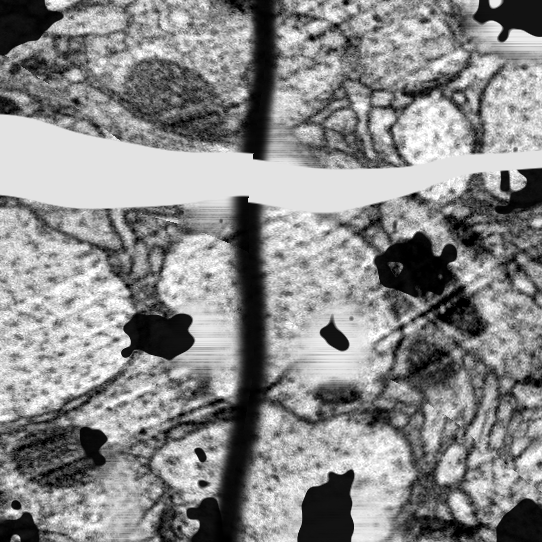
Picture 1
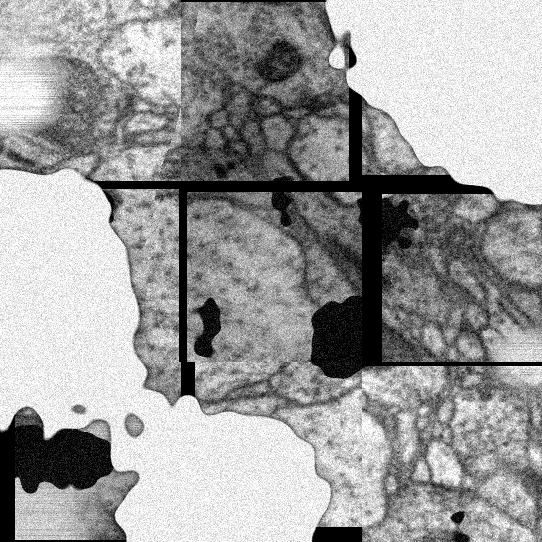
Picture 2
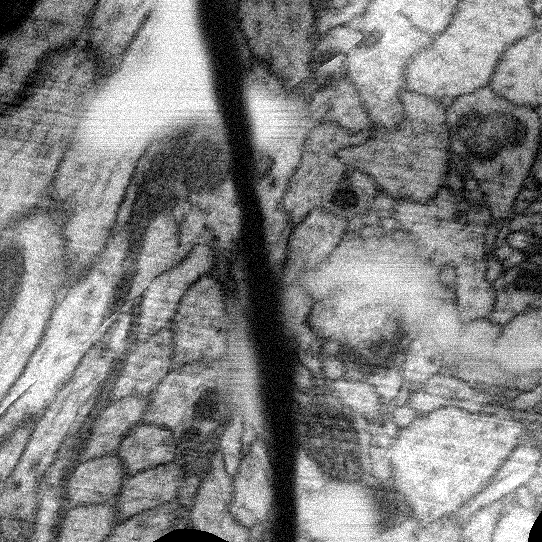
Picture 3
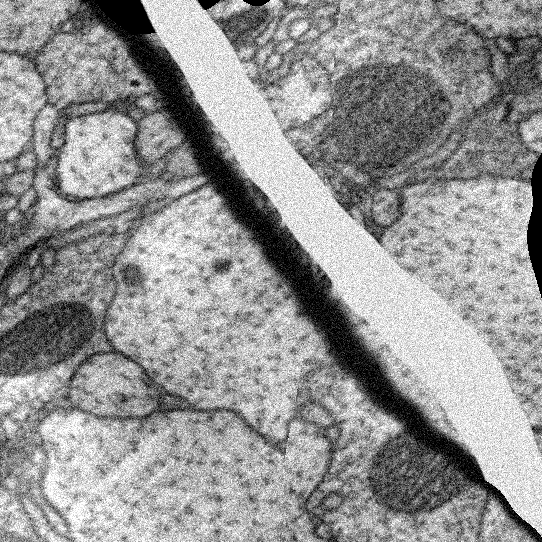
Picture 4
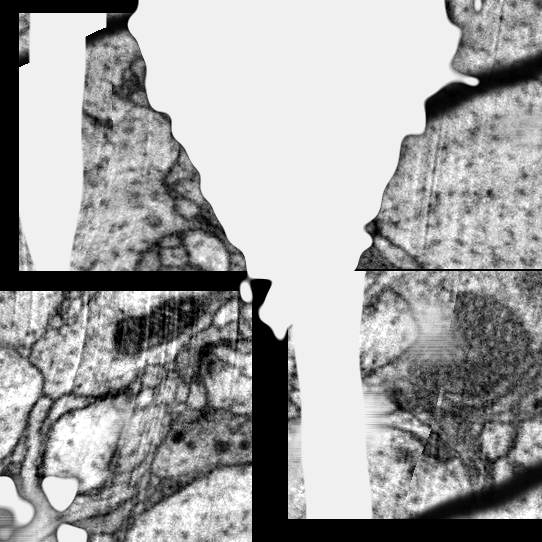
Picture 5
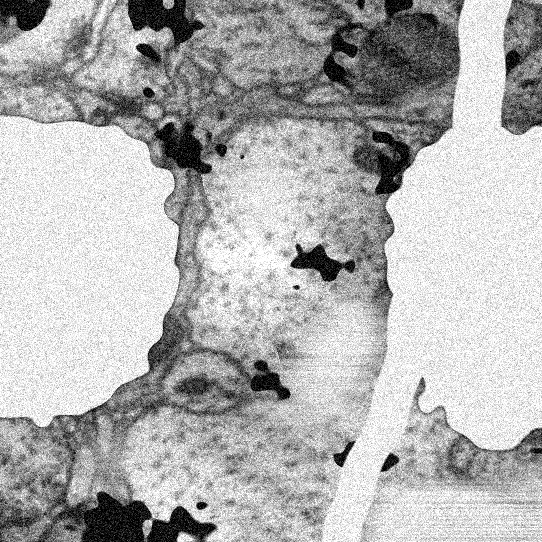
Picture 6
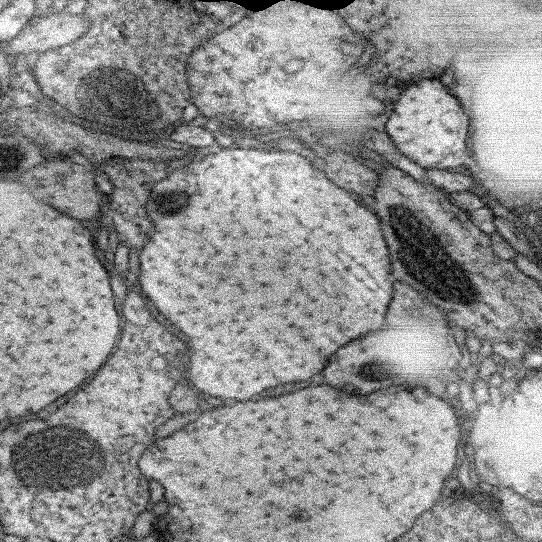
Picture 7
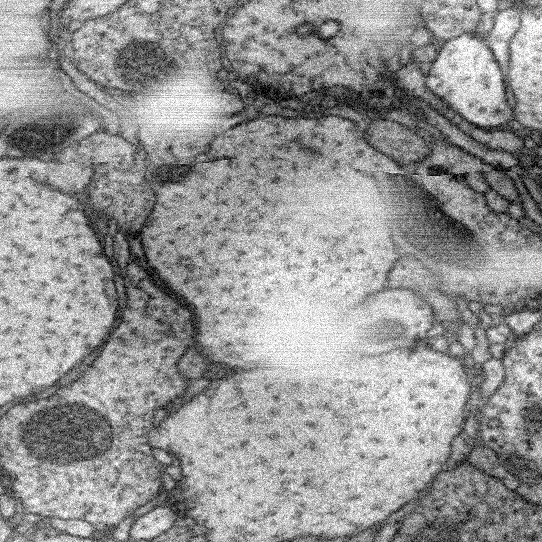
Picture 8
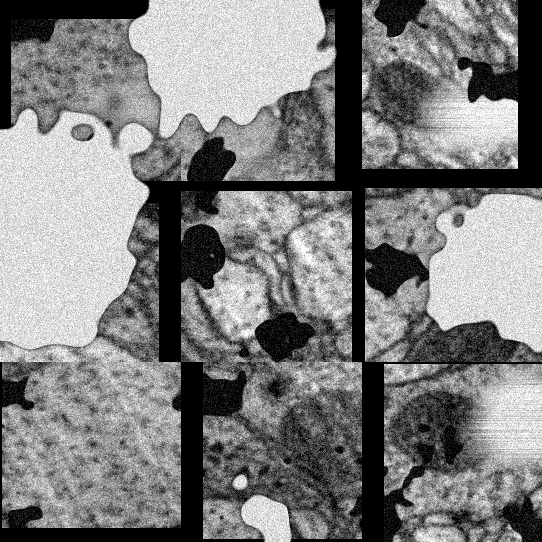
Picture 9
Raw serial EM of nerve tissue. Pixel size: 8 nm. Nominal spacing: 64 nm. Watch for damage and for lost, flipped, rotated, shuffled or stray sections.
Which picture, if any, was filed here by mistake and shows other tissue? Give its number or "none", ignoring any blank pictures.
3

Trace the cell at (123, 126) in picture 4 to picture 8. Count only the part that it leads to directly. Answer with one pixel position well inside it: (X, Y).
(466, 75)

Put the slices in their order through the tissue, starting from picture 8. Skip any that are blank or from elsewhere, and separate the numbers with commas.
8, 7, 1, 6, 2, 9, 5, 4

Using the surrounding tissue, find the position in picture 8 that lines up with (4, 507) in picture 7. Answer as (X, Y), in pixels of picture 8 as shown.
(11, 486)

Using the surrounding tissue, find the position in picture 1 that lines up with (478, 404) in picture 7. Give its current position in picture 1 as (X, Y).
(447, 432)

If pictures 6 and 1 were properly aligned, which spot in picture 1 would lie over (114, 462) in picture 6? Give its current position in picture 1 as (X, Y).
(411, 479)

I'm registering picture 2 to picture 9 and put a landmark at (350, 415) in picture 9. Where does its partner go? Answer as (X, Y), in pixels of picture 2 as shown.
(66, 79)

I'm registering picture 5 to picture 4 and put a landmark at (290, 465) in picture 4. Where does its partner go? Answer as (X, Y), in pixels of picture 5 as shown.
(140, 147)

